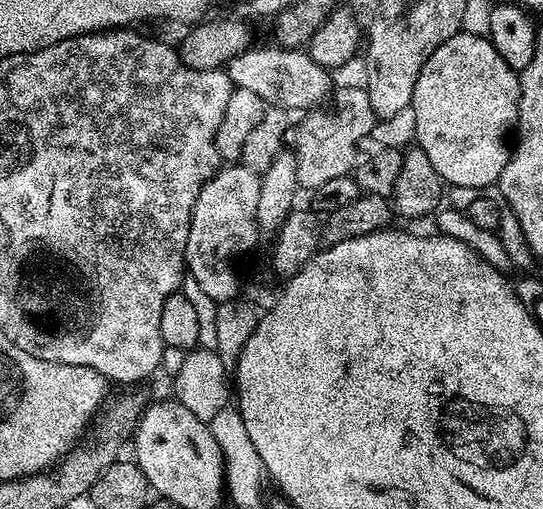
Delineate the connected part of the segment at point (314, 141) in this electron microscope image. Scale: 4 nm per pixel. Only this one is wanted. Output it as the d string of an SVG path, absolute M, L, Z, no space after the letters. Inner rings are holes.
M358 87L337 95L333 113L312 113L297 129L295 126L294 152L300 189L315 191L330 179L349 176L356 163L356 148L362 139L373 136L375 125L378 125L378 118L367 98L367 91L364 87Z

